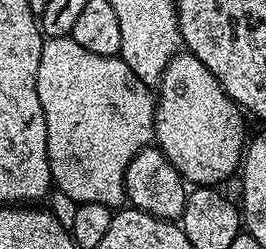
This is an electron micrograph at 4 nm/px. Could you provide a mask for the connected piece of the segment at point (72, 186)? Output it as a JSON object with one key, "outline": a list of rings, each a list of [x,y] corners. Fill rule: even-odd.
{"outline":[[[48,38],[45,39],[42,46],[42,58],[38,58],[38,102],[42,102],[42,110],[46,118],[46,150],[48,151],[48,161],[50,162],[50,174],[52,175],[52,183],[64,196],[72,199],[73,205],[89,204],[90,202],[98,202],[102,206],[116,210],[125,203],[124,194],[124,175],[126,174],[126,166],[130,166],[130,162],[134,158],[134,154],[138,154],[143,148],[149,147],[153,143],[154,133],[156,130],[156,103],[154,101],[154,92],[149,85],[144,84],[137,74],[127,66],[126,62],[119,56],[103,56],[102,54],[90,54],[90,50],[82,50],[82,46],[78,46],[70,38]]]}

